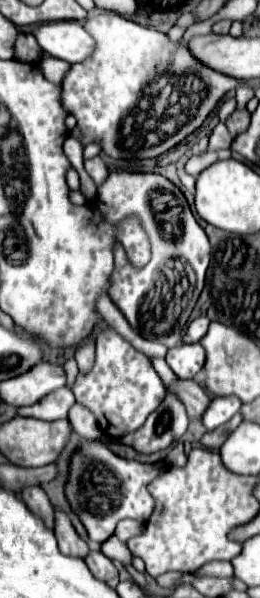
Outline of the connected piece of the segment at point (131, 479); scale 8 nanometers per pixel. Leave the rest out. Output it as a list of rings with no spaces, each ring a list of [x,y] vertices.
[[[100,440],[82,442],[78,452],[72,456],[66,496],[70,506],[86,526],[90,540],[102,544],[114,534],[116,524],[124,518],[146,522],[154,510],[154,500],[148,494],[146,486],[154,480],[154,476],[158,476],[158,472],[158,464],[142,464],[120,458],[112,450],[108,450]]]

